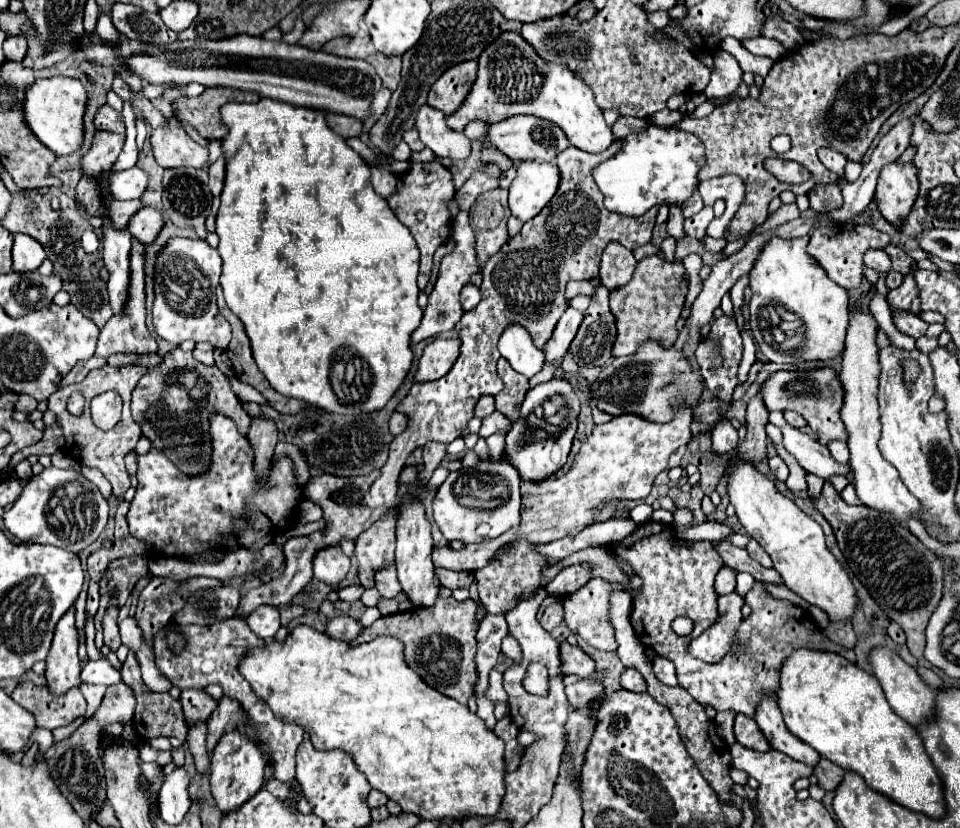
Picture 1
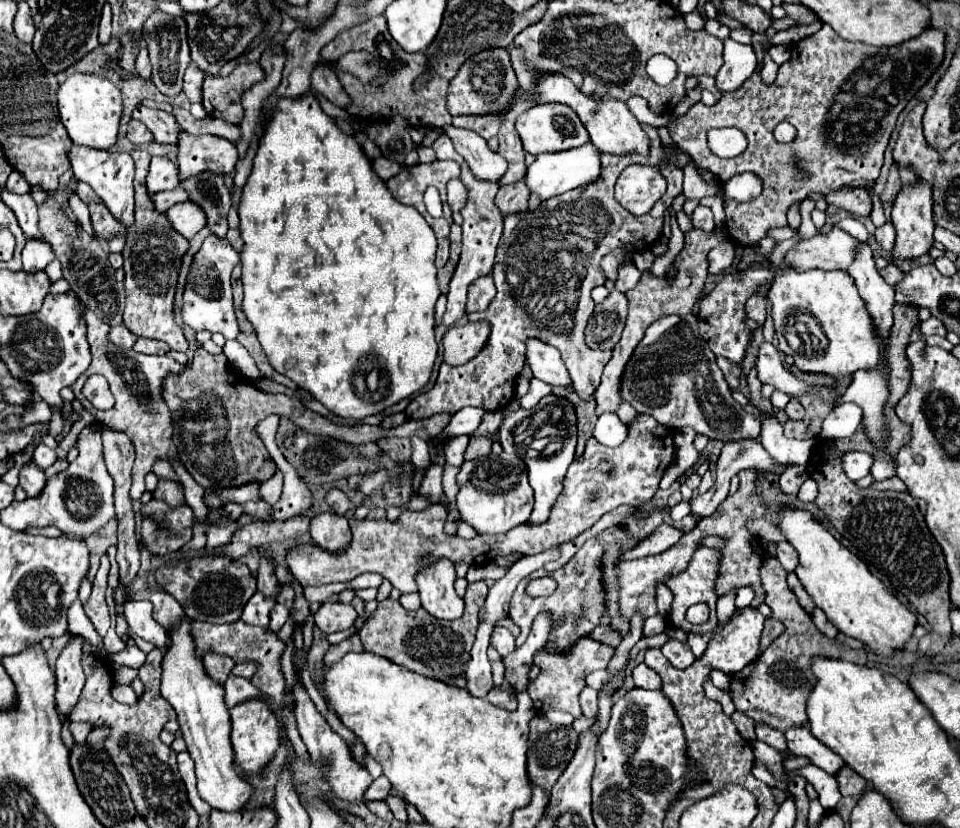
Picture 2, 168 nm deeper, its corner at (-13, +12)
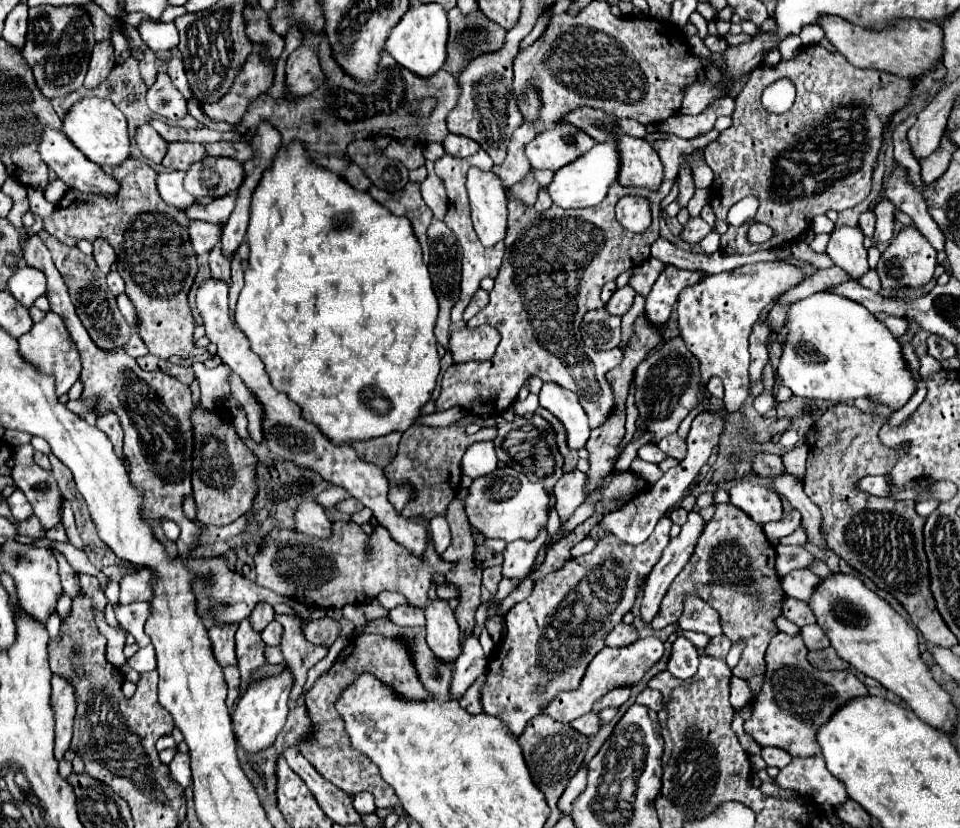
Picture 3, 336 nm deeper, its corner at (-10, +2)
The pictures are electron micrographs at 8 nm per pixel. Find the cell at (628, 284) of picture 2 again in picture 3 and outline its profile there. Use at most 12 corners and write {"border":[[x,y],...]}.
{"border":[[619,287],[605,305],[613,315],[625,315],[635,289]]}

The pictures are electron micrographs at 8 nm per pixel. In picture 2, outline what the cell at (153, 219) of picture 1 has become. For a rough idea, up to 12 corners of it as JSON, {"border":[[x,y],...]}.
{"border":[[178,203],[166,211],[172,227],[186,239],[206,227],[196,203]]}

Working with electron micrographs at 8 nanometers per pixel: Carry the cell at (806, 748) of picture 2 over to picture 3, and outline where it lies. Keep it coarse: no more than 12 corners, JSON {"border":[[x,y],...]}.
{"border":[[793,757],[779,787],[823,805],[847,799],[843,781],[823,757]]}

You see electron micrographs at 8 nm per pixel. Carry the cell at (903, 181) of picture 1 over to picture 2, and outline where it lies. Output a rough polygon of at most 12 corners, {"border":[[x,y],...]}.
{"border":[[922,179],[894,199],[892,261],[934,245],[932,191]]}

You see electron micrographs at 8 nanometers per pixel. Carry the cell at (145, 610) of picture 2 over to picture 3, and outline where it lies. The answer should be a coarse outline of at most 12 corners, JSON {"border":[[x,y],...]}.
{"border":[[149,603],[115,607],[121,627],[139,647],[149,645],[143,625]]}

